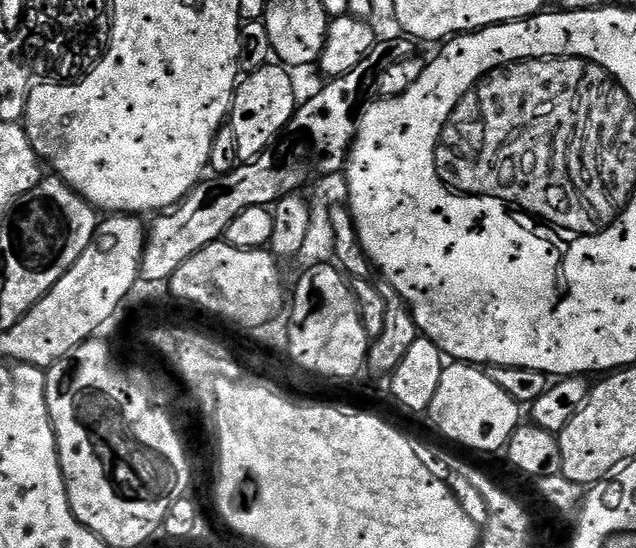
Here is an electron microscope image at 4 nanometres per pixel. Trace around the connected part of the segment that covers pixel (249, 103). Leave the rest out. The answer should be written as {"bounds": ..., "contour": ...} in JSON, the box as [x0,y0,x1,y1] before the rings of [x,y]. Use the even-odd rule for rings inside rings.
{"bounds":[230,62,296,161],"contour":[[[270,62],[258,70],[247,73],[237,83],[236,97],[232,100],[230,126],[238,138],[237,161],[257,160],[281,139],[292,115],[296,113],[296,84],[292,81],[293,73],[279,62]]]}

